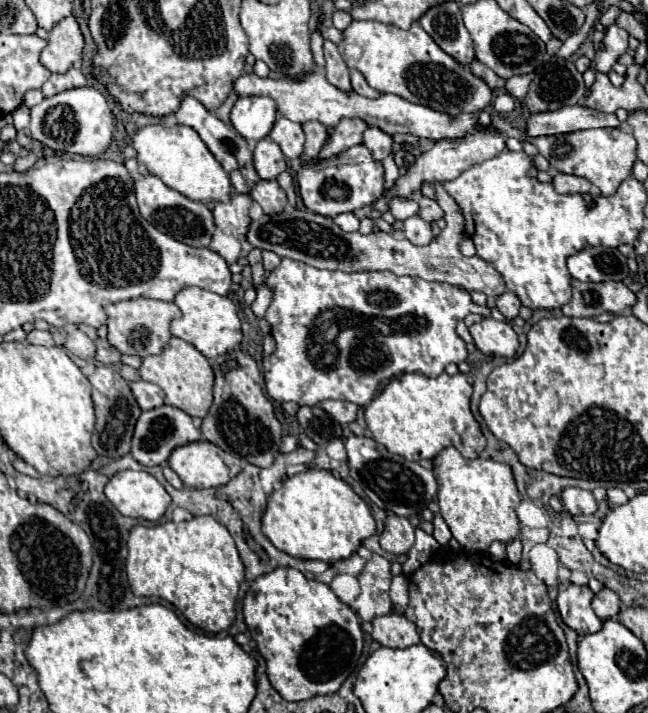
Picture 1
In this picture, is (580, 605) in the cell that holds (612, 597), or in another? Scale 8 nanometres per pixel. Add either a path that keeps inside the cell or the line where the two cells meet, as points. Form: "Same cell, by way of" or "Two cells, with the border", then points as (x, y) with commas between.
Two cells, with the border (595, 594), (592, 598), (591, 605), (594, 609), (594, 612), (598, 615), (598, 618), (600, 618), (600, 620), (603, 621)

